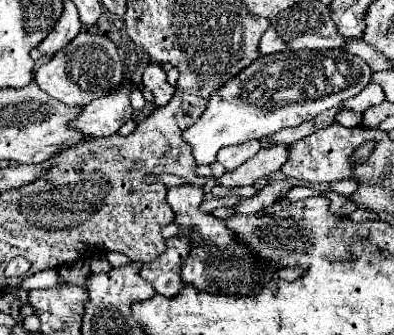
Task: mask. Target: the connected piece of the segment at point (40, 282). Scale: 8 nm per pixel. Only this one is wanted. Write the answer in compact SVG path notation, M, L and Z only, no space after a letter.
M49 269L49 271L43 271L43 273L37 273L37 275L31 275L23 281L21 289L23 291L29 291L29 289L45 289L45 287L57 287L59 281L57 281L57 273L55 269Z

